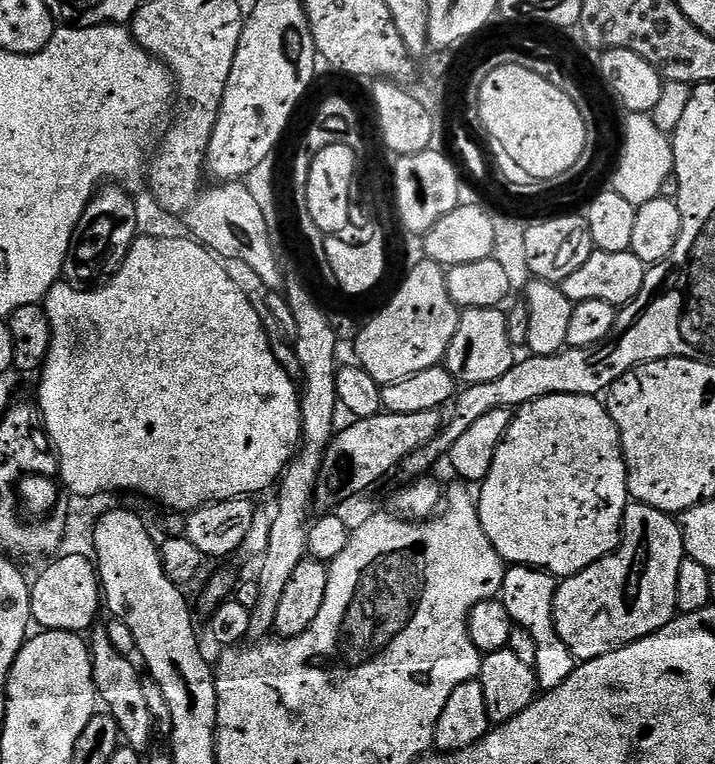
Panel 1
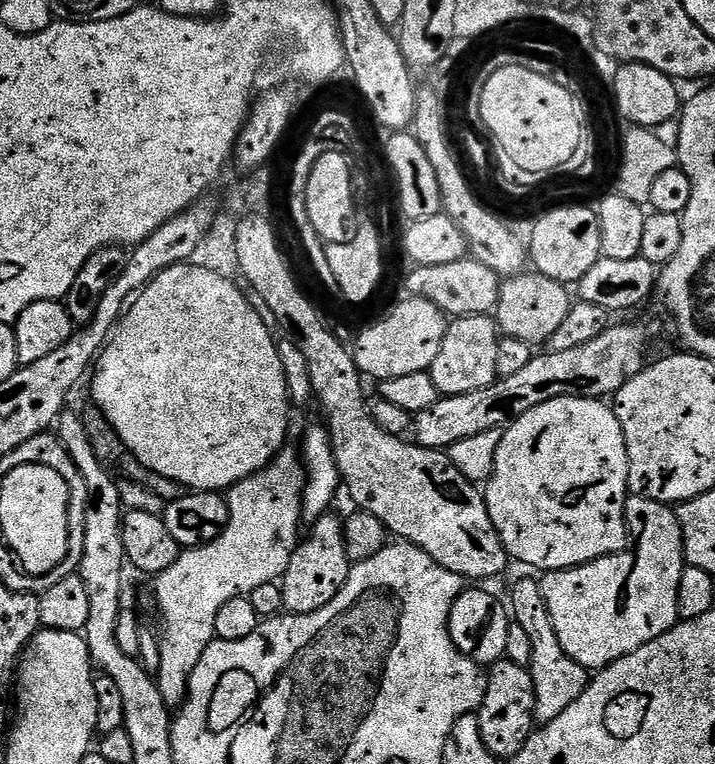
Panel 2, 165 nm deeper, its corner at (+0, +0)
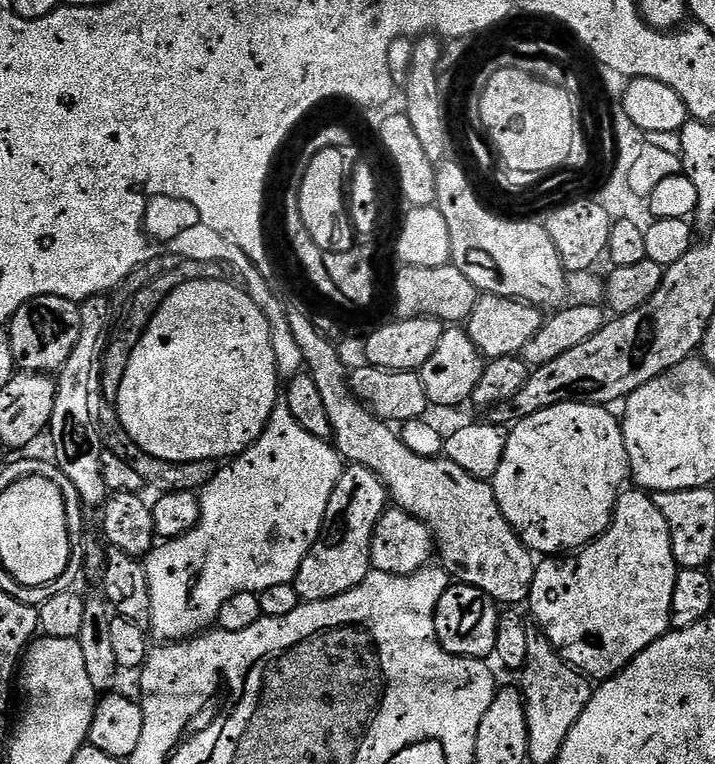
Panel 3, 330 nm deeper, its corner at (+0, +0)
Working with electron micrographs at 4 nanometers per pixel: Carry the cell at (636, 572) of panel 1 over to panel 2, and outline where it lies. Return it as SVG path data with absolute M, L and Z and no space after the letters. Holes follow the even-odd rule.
M629 495L624 504L624 517L628 523L628 535L634 538L631 547L577 568L543 573L539 581L542 598L550 614L550 622L554 626L554 634L558 634L558 642L562 642L562 650L566 650L566 654L570 654L574 662L589 670L599 670L613 664L618 658L638 650L662 633L669 632L680 620L678 582L682 578L686 561L684 539L675 511L657 500Z

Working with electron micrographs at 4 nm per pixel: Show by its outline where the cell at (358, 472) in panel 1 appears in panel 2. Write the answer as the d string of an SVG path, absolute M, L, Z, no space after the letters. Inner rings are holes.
M613 323L605 332L598 334L594 342L586 342L586 346L577 346L574 350L558 350L557 352L541 351L518 374L501 376L490 386L482 390L470 390L470 394L457 396L441 396L430 410L415 413L412 421L411 435L421 448L447 450L454 442L462 442L462 438L470 438L474 434L482 434L485 430L504 428L513 418L526 414L534 406L547 400L563 396L585 396L591 400L611 397L634 374L646 367L648 356L648 328L644 324Z

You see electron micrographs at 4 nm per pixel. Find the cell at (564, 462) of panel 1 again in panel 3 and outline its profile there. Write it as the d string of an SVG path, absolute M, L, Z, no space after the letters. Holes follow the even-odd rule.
M555 404L511 425L502 466L490 482L498 506L529 552L544 558L568 554L598 539L612 522L616 500L629 475L621 421L599 404Z

